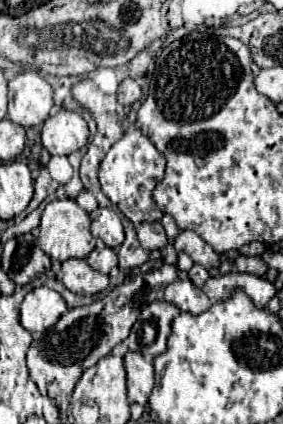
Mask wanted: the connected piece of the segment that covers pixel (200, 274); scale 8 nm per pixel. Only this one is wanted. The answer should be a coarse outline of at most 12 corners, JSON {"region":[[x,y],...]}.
{"region":[[194,263],[188,271],[194,285],[202,287],[206,283],[208,269]]}

